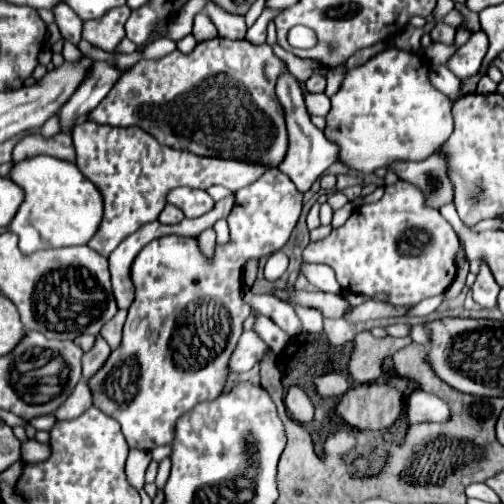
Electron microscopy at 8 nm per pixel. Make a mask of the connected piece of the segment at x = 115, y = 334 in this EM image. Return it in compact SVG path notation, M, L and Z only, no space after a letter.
M118 310L118 314L112 320L108 320L104 324L104 328L100 330L100 336L104 336L104 340L108 342L108 346L112 350L116 350L116 346L120 346L120 342L122 342L124 320L126 320L126 310Z

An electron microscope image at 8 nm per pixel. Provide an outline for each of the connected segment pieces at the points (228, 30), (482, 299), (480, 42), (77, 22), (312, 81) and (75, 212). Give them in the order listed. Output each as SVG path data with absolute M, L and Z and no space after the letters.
M208 2L208 16L216 24L222 38L228 38L228 40L244 40L246 38L248 26L242 16L228 14L228 12L220 10L214 2Z
M484 262L480 264L480 272L478 278L472 286L472 296L474 302L480 304L482 308L496 308L496 298L498 298L500 286L496 284L496 280L492 278L492 272L488 270L488 266L484 266Z
M478 30L476 34L472 34L472 38L460 46L450 58L448 58L448 68L460 78L470 78L478 72L484 56L488 52L488 36L484 30Z
M60 4L52 12L56 16L56 24L58 24L64 40L78 44L82 40L82 24L84 22L74 14L74 10L68 4Z
M313 75L305 82L305 85L309 92L321 93L326 87L326 78L321 75Z
M36 156L16 162L10 178L26 192L22 206L10 222L10 230L18 234L18 246L24 254L50 248L84 246L100 228L100 218L104 216L100 190L96 190L96 186L92 186L92 182L88 182L74 164L52 156Z

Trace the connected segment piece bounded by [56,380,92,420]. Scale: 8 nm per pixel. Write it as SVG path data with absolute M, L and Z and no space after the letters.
M80 380L74 388L72 396L58 408L56 418L58 420L74 420L80 414L86 412L86 408L92 406L92 392L88 390L88 380Z

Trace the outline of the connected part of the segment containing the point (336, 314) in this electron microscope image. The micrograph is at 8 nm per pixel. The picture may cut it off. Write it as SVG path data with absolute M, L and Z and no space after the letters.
M294 290L292 298L304 306L314 306L320 308L324 316L328 318L342 318L344 310L350 308L350 304L336 294L324 294L324 292L302 292L302 290Z

